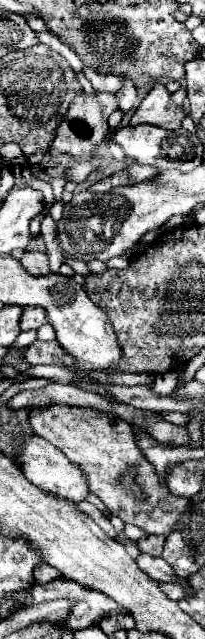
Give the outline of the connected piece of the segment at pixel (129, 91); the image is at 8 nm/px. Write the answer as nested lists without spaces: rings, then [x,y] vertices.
[[[125,80],[123,88],[115,94],[115,98],[117,98],[117,110],[121,110],[123,114],[127,114],[135,106],[135,100],[137,100],[137,90],[135,90],[133,82]]]

